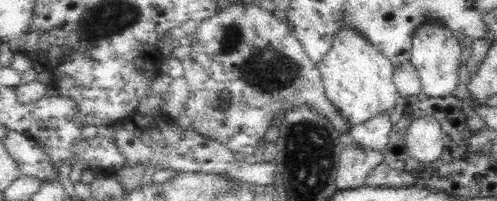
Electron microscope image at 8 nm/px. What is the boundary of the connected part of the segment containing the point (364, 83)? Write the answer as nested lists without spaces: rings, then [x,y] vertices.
[[[351,27],[340,28],[332,48],[317,66],[322,76],[325,97],[348,120],[348,126],[363,124],[384,113],[391,114],[400,103],[399,92],[392,79],[395,69],[393,63]]]

